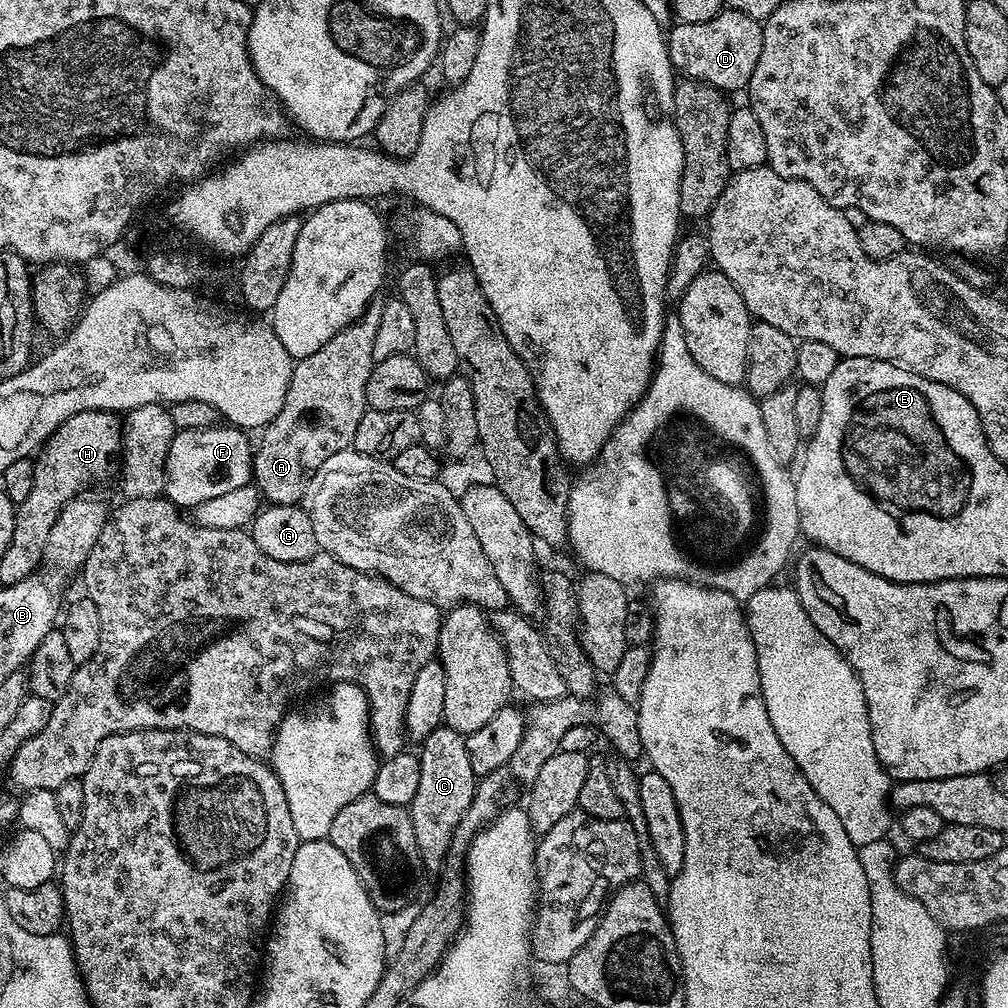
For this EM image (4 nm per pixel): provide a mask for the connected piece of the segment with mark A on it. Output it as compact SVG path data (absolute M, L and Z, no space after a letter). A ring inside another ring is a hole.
M383 303L369 304L352 324L347 324L326 346L314 350L292 365L290 386L282 410L262 429L260 444L255 445L252 475L261 497L269 505L299 505L310 478L333 454L352 448L358 422L369 411L366 382L370 382L374 358L374 337L382 318Z

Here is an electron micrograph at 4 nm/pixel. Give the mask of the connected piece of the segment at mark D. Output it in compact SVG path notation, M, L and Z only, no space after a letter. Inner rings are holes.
M725 10L710 18L710 22L676 22L671 28L666 36L668 53L673 69L681 77L701 80L725 94L733 94L739 88L740 91L747 89L754 66L758 66L758 58L762 54L764 25L761 21L741 12Z

